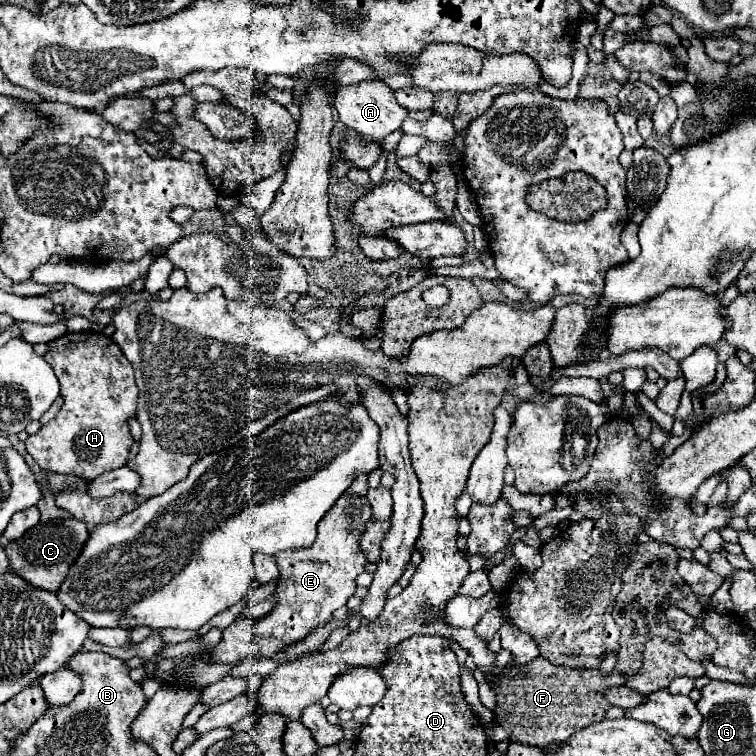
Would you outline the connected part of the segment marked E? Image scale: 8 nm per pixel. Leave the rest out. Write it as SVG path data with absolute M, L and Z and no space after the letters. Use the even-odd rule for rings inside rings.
M352 484L350 492L342 496L342 502L338 500L336 506L332 506L332 510L328 510L328 514L320 520L318 538L306 550L306 554L298 554L296 550L276 554L276 564L280 570L280 580L276 586L276 606L260 620L236 618L222 632L222 640L208 650L208 662L232 664L254 654L272 656L278 650L286 650L302 642L318 626L330 622L334 610L346 606L348 598L342 596L354 592L354 580L360 572L366 570L368 564L366 552L360 550L360 538L362 528L366 530L366 522L372 518L372 506L364 500L366 488L356 488L356 484Z

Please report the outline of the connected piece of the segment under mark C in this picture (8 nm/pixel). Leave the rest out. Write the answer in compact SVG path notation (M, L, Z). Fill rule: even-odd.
M60 518L36 524L22 538L8 542L4 550L10 560L10 570L14 574L18 574L34 588L56 592L56 586L60 586L64 574L68 574L68 566L76 560L76 554L80 554L80 546L84 546L86 538L88 538L88 526L84 522L76 518Z

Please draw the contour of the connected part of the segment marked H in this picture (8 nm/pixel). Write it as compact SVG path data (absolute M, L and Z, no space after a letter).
M94 330L64 334L48 344L44 360L60 380L64 406L54 420L28 436L26 450L42 470L76 474L92 480L108 470L122 468L134 444L128 420L136 416L138 386L132 364L124 358L120 346Z

